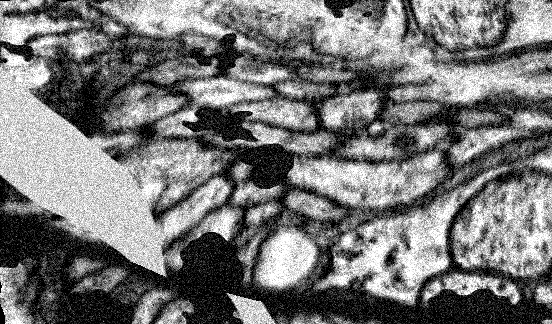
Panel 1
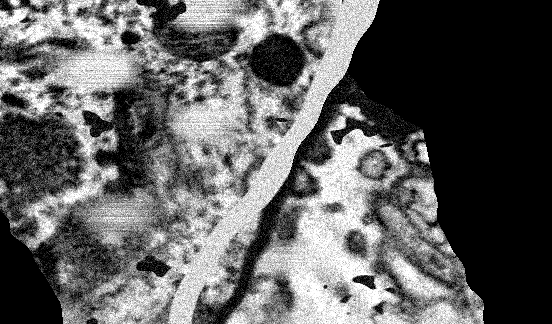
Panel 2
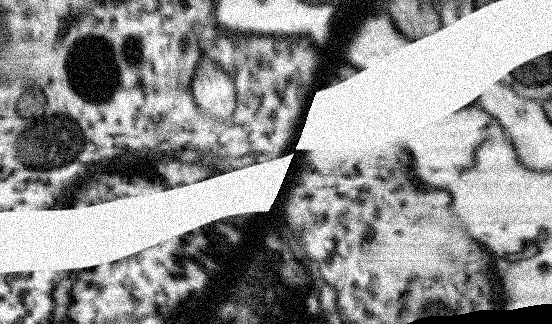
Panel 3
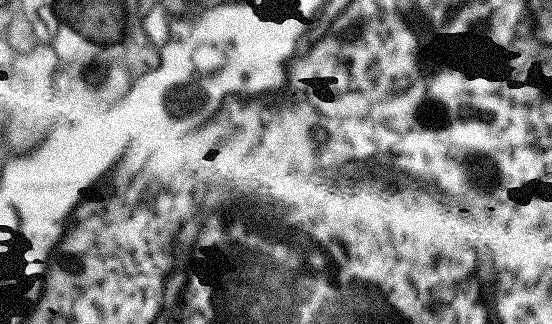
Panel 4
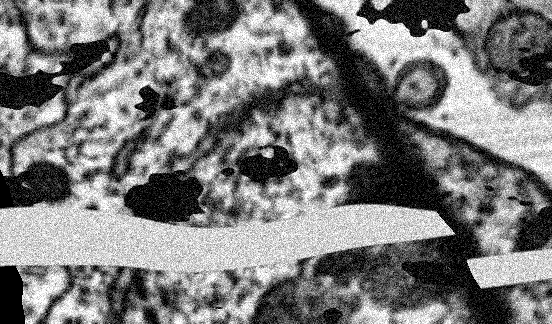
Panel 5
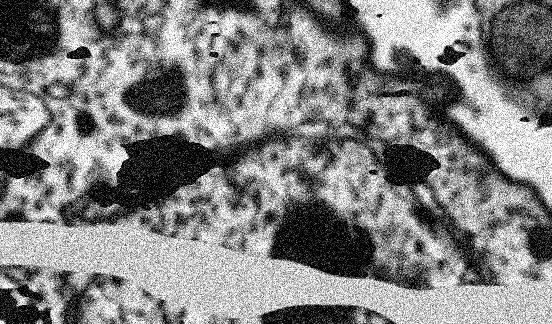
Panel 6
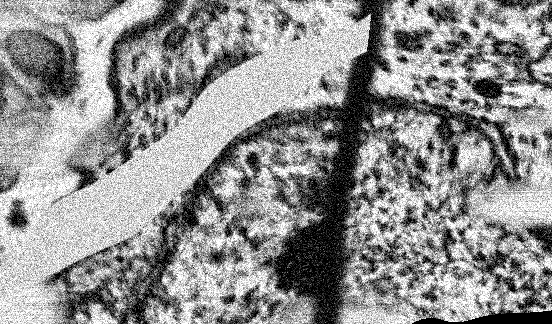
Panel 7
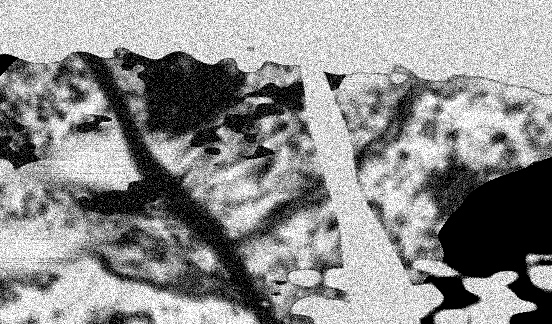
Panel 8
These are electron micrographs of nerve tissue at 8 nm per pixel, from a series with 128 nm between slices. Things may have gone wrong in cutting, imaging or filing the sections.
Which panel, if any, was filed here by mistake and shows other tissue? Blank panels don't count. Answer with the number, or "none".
1

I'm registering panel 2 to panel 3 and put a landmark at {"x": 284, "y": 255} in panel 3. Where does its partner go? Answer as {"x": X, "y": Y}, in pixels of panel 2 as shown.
{"x": 116, "y": 300}

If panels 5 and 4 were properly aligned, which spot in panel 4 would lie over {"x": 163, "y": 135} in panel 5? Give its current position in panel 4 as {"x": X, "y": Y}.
{"x": 496, "y": 168}

